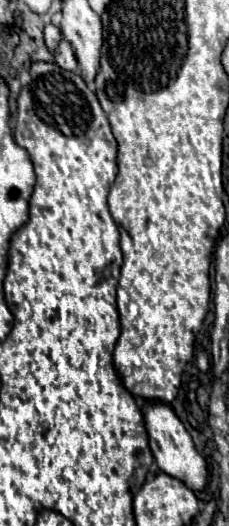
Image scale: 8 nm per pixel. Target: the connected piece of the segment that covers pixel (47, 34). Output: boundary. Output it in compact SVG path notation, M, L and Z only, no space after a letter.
M46 25L46 29L44 29L44 43L46 43L46 47L48 47L50 53L56 51L56 47L58 47L60 41L62 41L60 29L54 27L54 25Z

